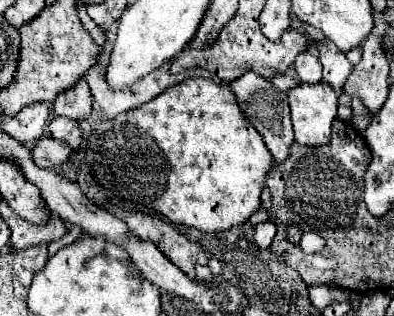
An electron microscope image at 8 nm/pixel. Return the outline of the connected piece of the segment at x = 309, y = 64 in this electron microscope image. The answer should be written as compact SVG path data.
M301 53L297 55L295 59L295 71L297 71L297 77L303 81L303 83L319 83L321 81L321 63L315 55L311 53Z

